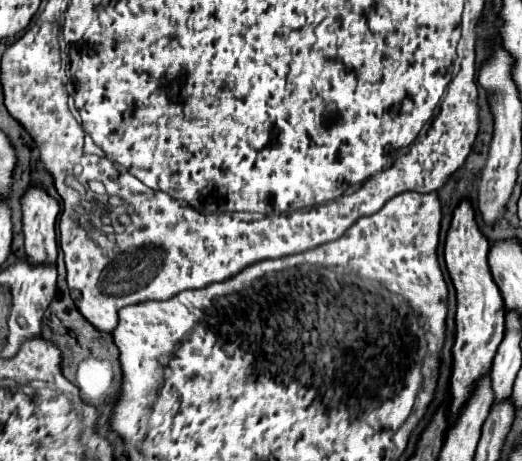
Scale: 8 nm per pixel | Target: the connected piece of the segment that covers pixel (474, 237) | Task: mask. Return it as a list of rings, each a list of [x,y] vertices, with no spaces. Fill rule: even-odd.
[[[465,198],[453,212],[451,228],[447,232],[447,242],[445,242],[445,262],[453,286],[457,290],[457,334],[453,344],[449,422],[455,420],[459,408],[469,398],[477,378],[481,378],[481,374],[489,370],[493,362],[493,354],[501,342],[501,334],[505,332],[505,304],[499,286],[493,282],[493,276],[489,274],[487,252],[489,252],[489,242],[475,220],[475,208],[471,200]]]

